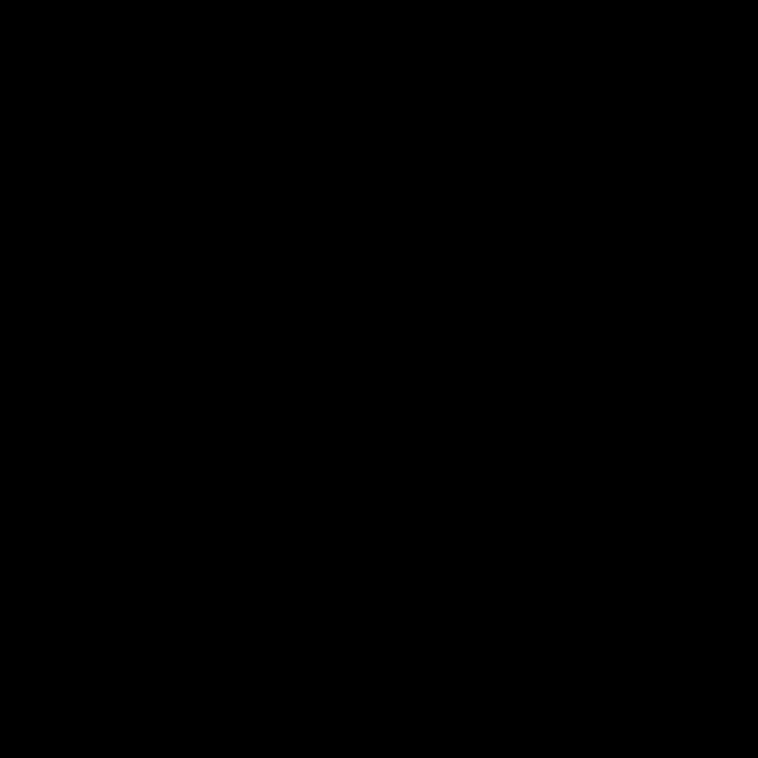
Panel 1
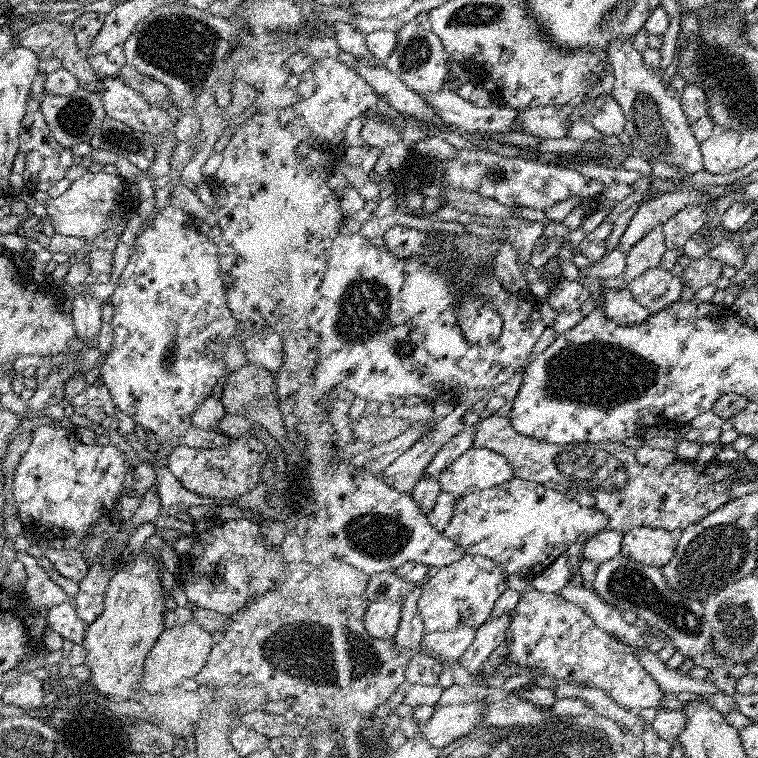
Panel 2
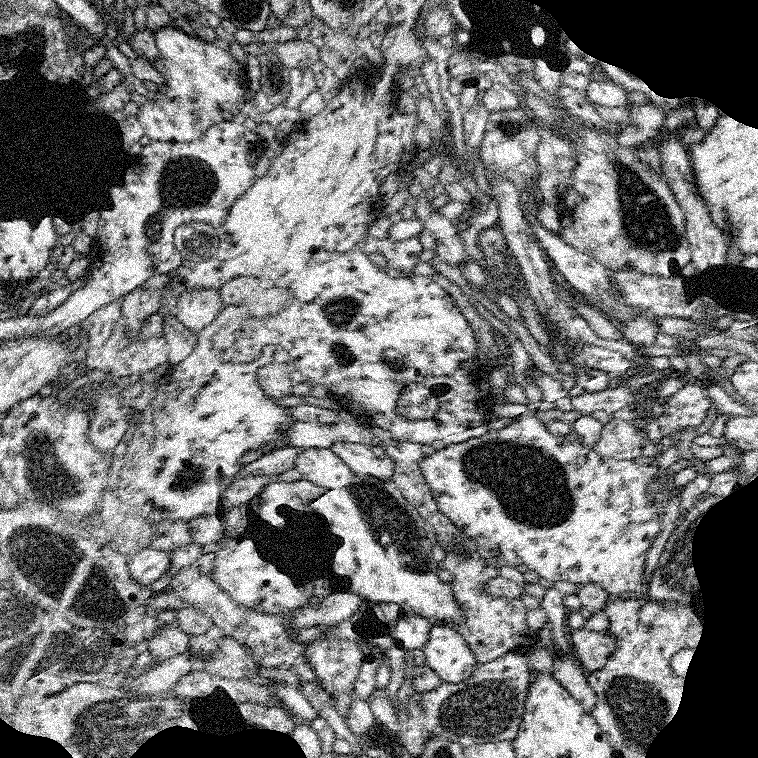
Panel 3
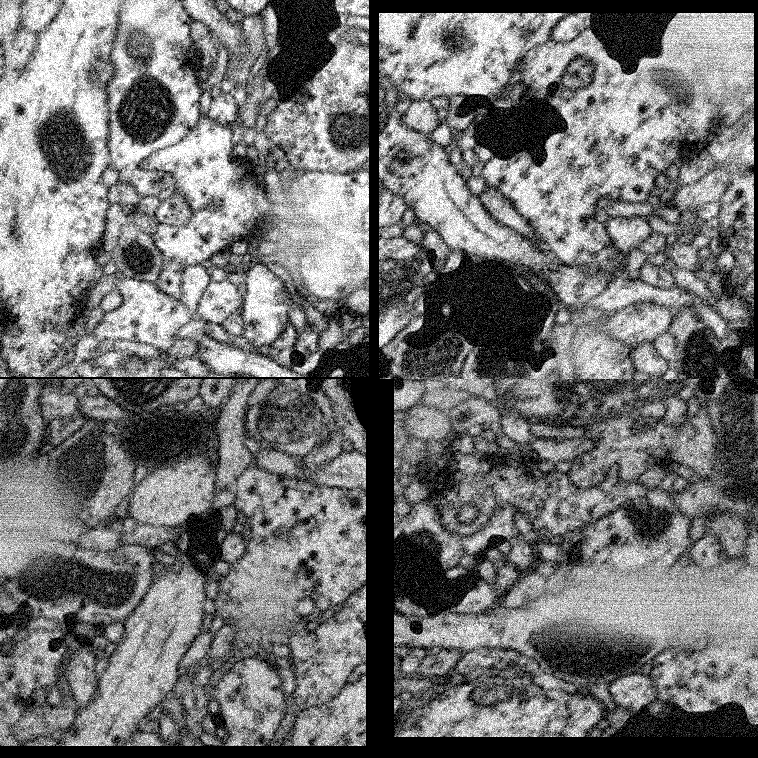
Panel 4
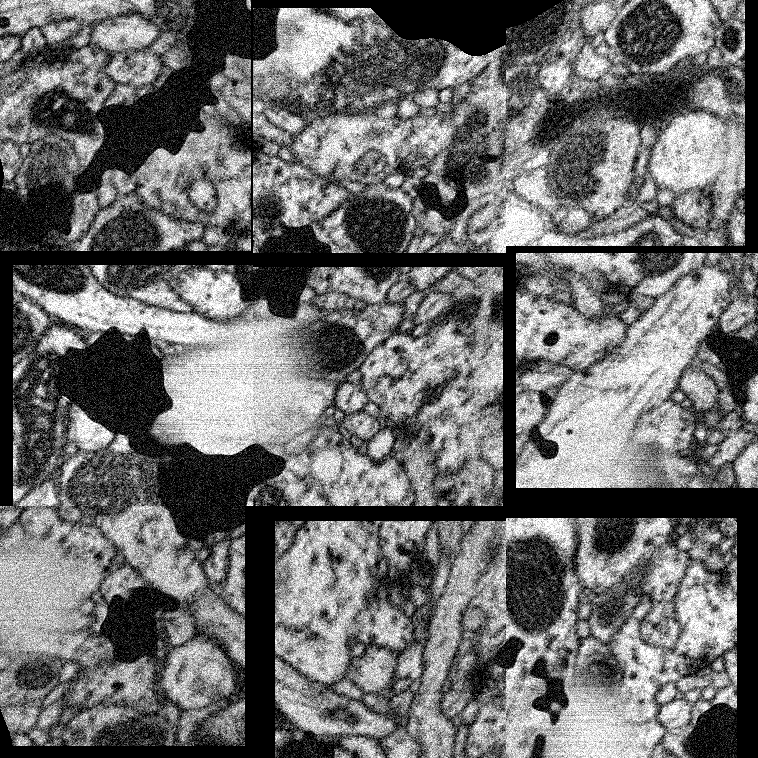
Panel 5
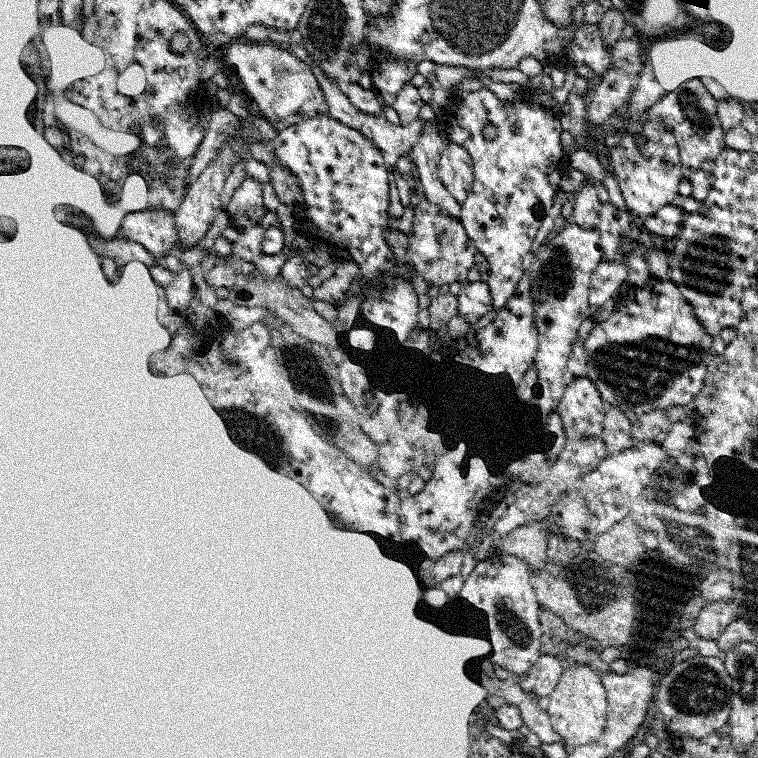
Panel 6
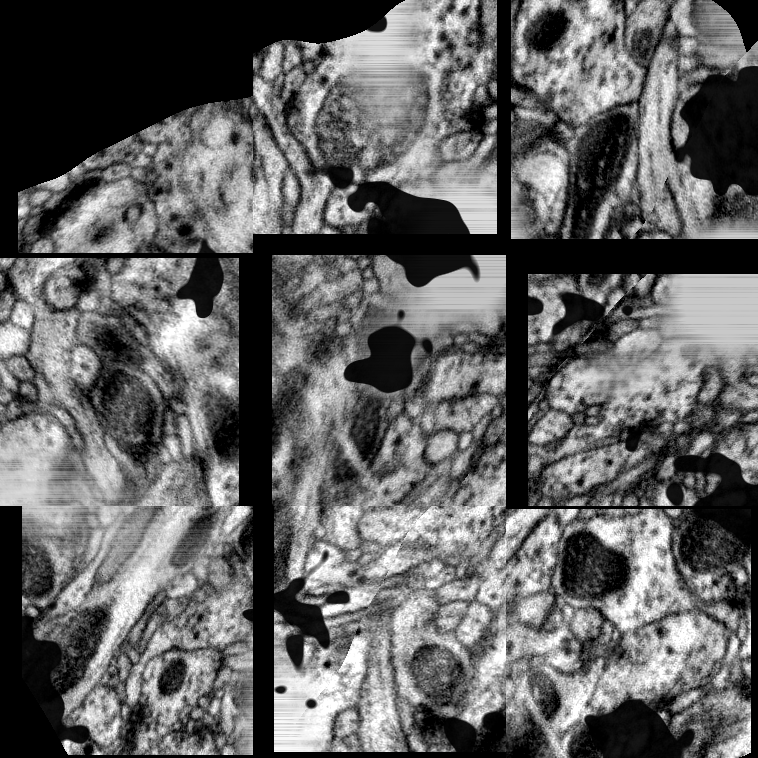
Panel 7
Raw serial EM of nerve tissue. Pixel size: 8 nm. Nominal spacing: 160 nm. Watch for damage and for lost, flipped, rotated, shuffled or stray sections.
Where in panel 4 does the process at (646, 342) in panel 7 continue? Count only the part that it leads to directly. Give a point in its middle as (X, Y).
(645, 108)

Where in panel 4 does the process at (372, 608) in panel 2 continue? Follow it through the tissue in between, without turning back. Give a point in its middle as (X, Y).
(706, 553)

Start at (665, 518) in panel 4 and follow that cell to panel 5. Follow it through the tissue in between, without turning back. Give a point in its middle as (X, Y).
(365, 243)

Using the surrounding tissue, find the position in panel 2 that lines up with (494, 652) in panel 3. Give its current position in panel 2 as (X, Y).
(678, 515)

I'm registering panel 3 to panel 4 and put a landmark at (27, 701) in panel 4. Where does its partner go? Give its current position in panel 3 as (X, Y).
(172, 371)

